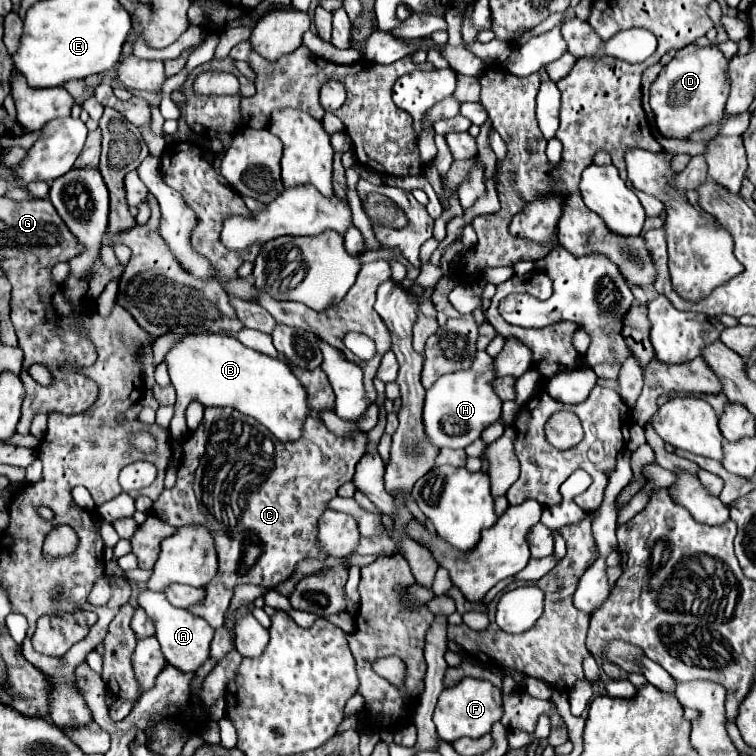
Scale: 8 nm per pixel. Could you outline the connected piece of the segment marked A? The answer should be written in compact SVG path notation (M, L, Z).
M150 589L140 591L138 605L146 611L146 615L152 619L156 627L156 639L162 645L162 653L170 665L184 673L196 671L210 655L210 641L214 637L214 629L198 615L192 615L188 609L178 609L170 605L164 593L154 593Z

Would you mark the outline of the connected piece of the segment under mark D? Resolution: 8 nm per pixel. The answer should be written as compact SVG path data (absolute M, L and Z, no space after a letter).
M688 45L686 49L680 49L668 65L664 65L650 87L650 107L656 117L656 129L666 139L686 141L692 131L716 125L724 119L728 93L728 59L718 49L718 45Z

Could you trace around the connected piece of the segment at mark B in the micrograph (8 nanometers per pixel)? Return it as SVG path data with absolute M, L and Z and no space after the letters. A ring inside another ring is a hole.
M192 335L184 337L166 355L170 381L178 393L176 411L170 423L170 436L182 441L188 432L185 419L186 407L190 401L200 401L204 407L234 407L244 415L258 419L266 429L278 437L278 441L298 441L302 437L302 425L310 415L308 393L304 385L296 379L290 365L282 359L268 357L234 337L226 335Z

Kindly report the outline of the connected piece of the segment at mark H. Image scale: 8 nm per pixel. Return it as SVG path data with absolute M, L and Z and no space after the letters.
M477 351L468 371L446 373L426 391L424 425L426 435L436 447L464 449L476 441L488 425L500 419L502 401L496 397L496 391L492 387L494 379L494 359L486 351Z

